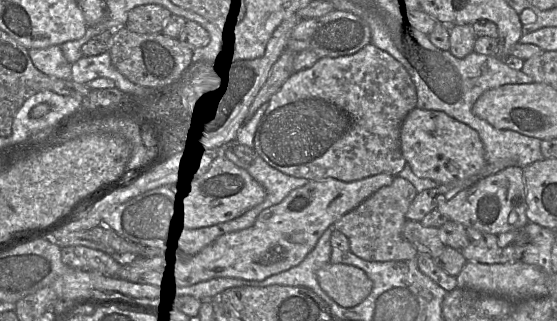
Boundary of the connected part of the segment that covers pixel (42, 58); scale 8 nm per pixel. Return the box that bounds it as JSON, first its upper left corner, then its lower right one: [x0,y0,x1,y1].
[28,45,71,80]

